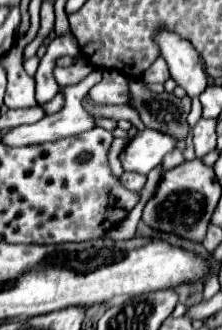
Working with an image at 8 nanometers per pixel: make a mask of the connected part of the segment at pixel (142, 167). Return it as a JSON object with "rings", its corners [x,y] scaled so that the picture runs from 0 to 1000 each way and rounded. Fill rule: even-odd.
{"rings":[[[653,388],[563,436],[554,461],[536,467],[536,485],[563,521],[662,527],[779,448],[788,448],[779,418],[752,418],[752,406],[716,406],[698,394]]]}

